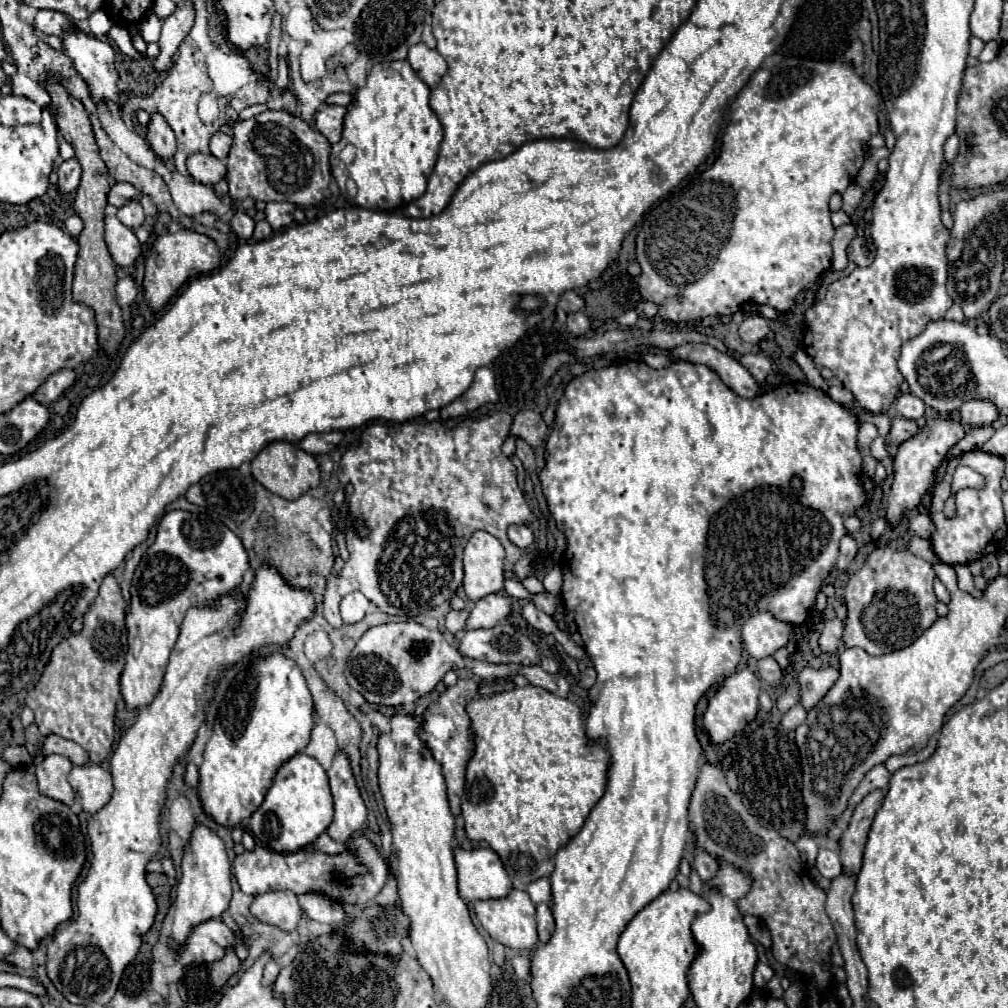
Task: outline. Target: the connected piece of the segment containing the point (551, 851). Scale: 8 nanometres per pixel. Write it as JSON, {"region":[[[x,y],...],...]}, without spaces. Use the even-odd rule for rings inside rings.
{"region":[[[523,686],[523,688],[515,688],[511,692],[501,692],[501,694],[493,694],[493,696],[485,696],[479,700],[473,700],[467,704],[467,714],[471,716],[471,724],[473,724],[473,732],[475,732],[475,752],[469,760],[467,766],[467,782],[465,782],[465,796],[463,796],[463,818],[465,818],[465,830],[467,836],[473,842],[487,842],[489,848],[501,858],[505,870],[509,872],[509,878],[513,880],[515,886],[525,888],[527,884],[549,876],[553,872],[555,866],[555,854],[561,846],[565,846],[583,826],[585,818],[589,816],[591,808],[601,800],[601,796],[605,794],[605,786],[607,786],[607,770],[611,764],[611,754],[607,750],[607,742],[603,738],[599,740],[589,740],[585,734],[585,724],[583,724],[583,716],[581,716],[581,708],[571,702],[569,698],[559,698],[539,686]]]}

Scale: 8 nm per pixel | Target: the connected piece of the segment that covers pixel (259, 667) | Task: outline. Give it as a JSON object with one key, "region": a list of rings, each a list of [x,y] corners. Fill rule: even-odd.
{"region":[[[283,652],[253,658],[249,668],[241,670],[227,688],[213,724],[213,736],[205,746],[205,760],[199,766],[199,798],[205,812],[223,826],[235,826],[249,818],[263,802],[277,770],[309,744],[315,726],[313,716],[313,698],[295,660],[287,658]]]}

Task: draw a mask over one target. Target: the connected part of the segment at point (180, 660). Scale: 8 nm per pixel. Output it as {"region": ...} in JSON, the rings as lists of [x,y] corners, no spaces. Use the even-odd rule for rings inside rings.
{"region":[[[263,568],[253,584],[253,592],[245,602],[245,614],[235,622],[233,616],[241,608],[239,594],[231,594],[221,598],[215,606],[191,608],[181,626],[179,640],[175,650],[171,652],[171,660],[167,666],[167,674],[163,678],[163,686],[157,692],[155,700],[139,710],[135,724],[123,734],[117,750],[111,758],[111,774],[113,774],[113,794],[111,800],[89,818],[89,836],[93,862],[87,872],[87,878],[79,884],[77,920],[71,920],[65,928],[61,928],[53,942],[47,948],[47,974],[55,988],[73,1004],[107,1004],[119,986],[121,974],[125,966],[137,956],[143,934],[151,928],[157,904],[155,896],[145,880],[145,866],[157,854],[161,846],[159,838],[159,816],[165,802],[165,784],[171,778],[173,764],[181,760],[189,746],[193,744],[199,726],[205,722],[205,700],[211,698],[211,688],[221,672],[231,664],[251,654],[259,646],[265,644],[287,644],[295,632],[295,628],[313,616],[315,596],[307,590],[293,590],[275,570]]]}

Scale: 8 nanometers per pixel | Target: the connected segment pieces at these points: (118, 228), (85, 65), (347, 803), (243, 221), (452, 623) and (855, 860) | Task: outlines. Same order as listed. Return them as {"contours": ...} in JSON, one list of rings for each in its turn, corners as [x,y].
{"contours":[[[[107,206],[105,208],[105,240],[107,248],[115,260],[117,266],[131,266],[139,254],[141,254],[141,242],[137,240],[135,232],[121,224],[115,216],[117,208]]],[[[77,24],[65,28],[63,34],[61,34],[61,40],[63,40],[63,52],[73,60],[75,70],[91,86],[93,96],[99,98],[99,100],[113,100],[115,104],[123,104],[125,102],[125,92],[119,88],[119,74],[117,74],[117,70],[113,66],[115,54],[113,54],[111,44],[83,32]]],[[[337,750],[327,774],[331,782],[331,794],[335,800],[335,816],[327,832],[335,842],[345,844],[355,832],[359,832],[365,826],[367,806],[361,798],[357,780],[351,770],[349,754],[345,750]]],[[[237,210],[235,214],[233,214],[233,218],[231,218],[231,228],[233,228],[233,232],[239,236],[239,238],[245,238],[245,240],[249,240],[251,236],[253,236],[253,228],[255,228],[255,220],[253,218],[249,218],[243,210]]],[[[451,610],[447,616],[445,616],[445,628],[453,634],[461,632],[465,628],[465,620],[467,620],[467,610]]],[[[873,790],[853,810],[851,822],[841,836],[841,852],[839,852],[843,868],[847,872],[859,872],[859,868],[861,868],[863,850],[867,844],[867,834],[869,834],[871,822],[875,818],[875,812],[881,806],[883,796],[885,796],[883,790]]]]}

